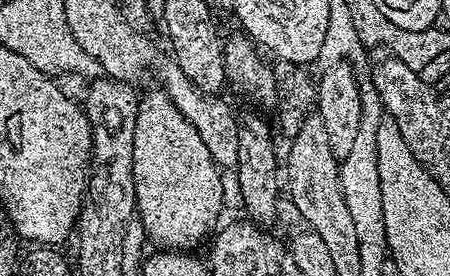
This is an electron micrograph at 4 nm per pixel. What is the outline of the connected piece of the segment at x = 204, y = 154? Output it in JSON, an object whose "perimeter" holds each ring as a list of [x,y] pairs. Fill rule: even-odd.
{"perimeter":[[[165,91],[141,97],[133,142],[133,180],[137,213],[155,247],[170,252],[194,250],[215,233],[224,202],[219,173],[206,142]]]}

